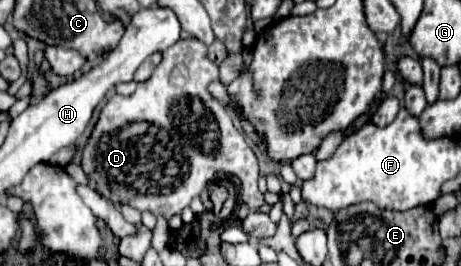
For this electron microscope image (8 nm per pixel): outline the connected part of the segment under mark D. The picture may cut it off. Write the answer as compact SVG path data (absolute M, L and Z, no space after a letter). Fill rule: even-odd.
M198 38L178 40L174 46L170 46L170 48L162 54L164 58L162 58L160 66L154 70L154 74L152 74L146 82L140 82L140 84L138 84L138 88L136 88L136 92L134 92L132 96L114 94L114 96L108 100L108 104L102 108L100 120L98 120L98 124L94 126L94 132L92 132L88 144L86 144L84 152L82 152L82 168L84 168L84 172L86 172L88 180L90 180L90 188L94 188L96 192L100 192L102 196L106 196L108 200L112 200L112 202L116 202L116 204L130 204L130 206L138 208L140 212L150 210L150 212L156 214L156 216L162 214L164 218L170 218L170 216L174 216L174 214L180 214L180 212L190 204L190 200L192 200L194 196L200 196L200 192L204 190L204 186L206 186L218 172L230 172L232 176L238 176L238 178L240 178L240 182L242 182L242 202L244 202L250 210L258 210L258 208L264 204L264 196L262 196L262 192L258 190L258 172L260 172L260 168L258 168L258 158L256 158L256 154L252 152L252 148L246 144L246 138L236 130L236 126L234 126L230 114L226 112L226 108L208 92L208 84L214 82L214 80L218 80L218 66L208 58L208 52L206 52L206 50L208 50L206 44L204 44L204 42L198 42ZM134 122L148 122L148 124L158 126L158 128L124 128L124 126L134 124Z

